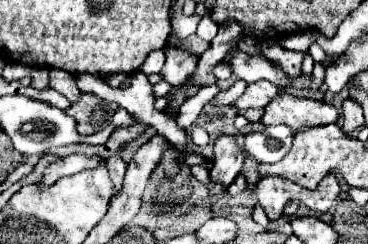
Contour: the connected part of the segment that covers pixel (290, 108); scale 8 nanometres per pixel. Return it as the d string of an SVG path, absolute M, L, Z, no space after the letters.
M282 92L268 104L264 116L260 118L260 124L264 126L286 124L288 128L298 132L300 128L332 124L336 120L338 120L338 110L330 102Z

